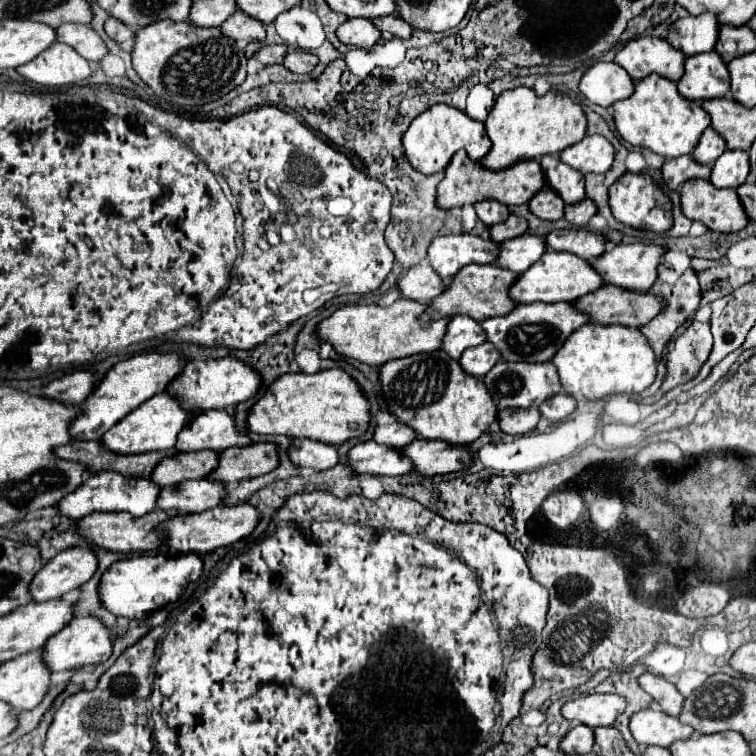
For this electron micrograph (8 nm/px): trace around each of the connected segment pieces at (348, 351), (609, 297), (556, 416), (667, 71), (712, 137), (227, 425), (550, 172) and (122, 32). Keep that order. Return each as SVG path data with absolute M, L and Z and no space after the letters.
M398 299L390 307L380 305L348 305L340 307L336 313L332 313L328 319L320 321L314 335L320 341L326 341L334 347L336 353L362 361L372 367L380 367L390 359L400 359L416 353L428 353L436 351L442 343L442 337L446 333L448 319L438 319L430 323L418 321L418 315L426 309L426 305L420 305L410 299Z
M602 285L598 291L592 291L578 301L572 303L580 313L588 315L592 323L602 323L602 325L626 325L626 327L642 327L650 319L654 319L662 311L662 301L650 293L636 293L636 291L626 291L618 289L614 285Z
M558 393L550 397L550 401L544 401L538 409L542 417L550 419L552 423L558 423L558 421L564 421L576 409L576 399L568 397L566 393Z
M638 37L628 41L618 53L616 63L626 69L626 73L638 81L650 73L658 73L670 81L678 81L684 73L684 55L666 45L658 37Z
M708 127L706 133L702 133L698 145L694 147L692 157L694 157L694 161L698 161L702 165L712 165L724 151L726 151L724 139L712 127Z
M202 411L198 413L182 433L178 433L178 451L224 451L228 447L250 445L250 437L238 433L234 419L226 411Z
M544 155L542 161L542 171L548 179L548 185L564 199L564 203L574 205L578 201L584 201L584 175L568 165L564 165L556 155Z
M108 17L108 21L104 23L104 29L106 29L108 37L112 37L112 39L118 41L118 43L134 37L134 31L132 31L130 27L122 25L122 21L114 21L114 17Z

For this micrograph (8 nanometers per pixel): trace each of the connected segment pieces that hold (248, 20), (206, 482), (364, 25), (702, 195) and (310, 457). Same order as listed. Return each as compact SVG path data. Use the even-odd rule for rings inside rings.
M236 11L228 21L220 25L222 33L226 33L234 41L244 41L244 43L256 43L266 39L266 29L260 21L254 21L252 17L246 17L242 11Z
M210 479L182 481L172 487L162 487L158 495L158 507L168 511L176 509L180 513L202 513L222 503L226 489L222 483Z
M348 19L346 23L342 23L336 31L338 39L346 45L352 47L364 47L364 49L372 49L378 41L380 41L380 31L378 27L372 23L372 19Z
M690 179L680 191L682 213L716 233L734 233L748 225L748 217L734 189L716 189L710 181Z
M292 439L290 461L298 467L310 467L316 471L330 469L338 463L338 451L334 445L326 445L310 439Z

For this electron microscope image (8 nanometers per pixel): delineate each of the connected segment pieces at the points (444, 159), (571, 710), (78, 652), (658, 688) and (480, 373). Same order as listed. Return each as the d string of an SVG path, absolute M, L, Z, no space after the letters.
M432 105L424 113L420 113L402 135L402 145L410 165L426 175L444 171L458 149L464 149L472 161L480 161L490 151L490 139L486 137L484 123L470 119L460 109L454 109L450 105Z
M592 693L578 697L574 701L568 701L562 707L562 715L568 721L580 721L592 729L606 727L616 721L620 713L626 709L626 699L622 695L612 693Z
M78 617L72 619L62 631L58 631L50 641L44 645L44 665L50 671L68 671L80 669L84 665L98 665L104 663L112 653L112 641L108 629L96 617Z
M644 673L638 679L638 683L646 693L650 693L662 705L664 713L668 713L672 717L680 715L682 705L684 705L684 695L670 681L666 681L664 677L652 675L652 673Z
M482 343L478 347L466 349L460 357L460 367L472 377L484 377L496 363L500 361L500 353L492 343Z

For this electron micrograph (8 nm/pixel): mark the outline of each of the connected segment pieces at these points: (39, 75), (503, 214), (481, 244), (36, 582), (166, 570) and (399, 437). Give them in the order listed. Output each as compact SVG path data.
M56 41L34 61L18 67L18 73L39 86L52 88L88 79L92 75L92 63L78 57L70 45Z
M480 201L474 205L476 213L478 213L478 219L486 225L486 227L492 227L496 223L502 223L506 221L506 217L510 215L508 207L498 203L498 201Z
M472 233L442 235L432 239L428 247L428 259L442 281L450 283L460 267L470 263L494 263L498 257L498 243L484 241Z
M72 547L50 559L32 579L32 601L60 599L84 585L96 571L96 557L90 549Z
M196 553L188 555L136 555L126 557L110 565L100 579L100 603L116 617L146 619L154 611L168 603L174 603L188 583L196 581L202 573L202 557Z
M394 421L390 425L376 425L372 439L380 445L390 445L394 449L402 449L412 439L416 439L416 433L412 429L408 429L406 425Z

